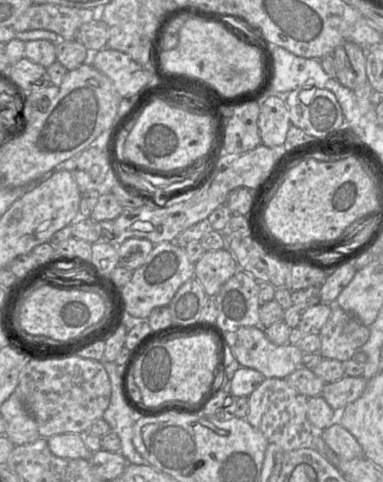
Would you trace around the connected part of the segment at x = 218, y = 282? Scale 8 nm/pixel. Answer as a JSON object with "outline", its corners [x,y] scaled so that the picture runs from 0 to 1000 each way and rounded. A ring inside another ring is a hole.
{"outline":[[[538,519],[507,546],[507,575],[540,614],[559,614],[621,558],[621,548],[598,519]]]}

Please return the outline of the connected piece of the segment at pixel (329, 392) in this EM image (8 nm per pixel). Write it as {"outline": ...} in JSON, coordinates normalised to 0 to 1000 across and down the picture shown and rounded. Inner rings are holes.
{"outline":[[[903,780],[849,795],[838,822],[883,857],[948,815],[958,788],[950,780]]]}

